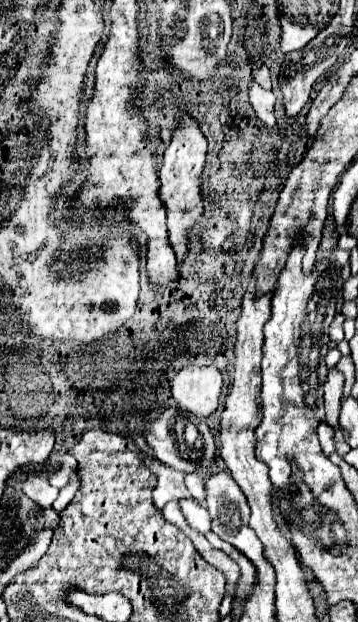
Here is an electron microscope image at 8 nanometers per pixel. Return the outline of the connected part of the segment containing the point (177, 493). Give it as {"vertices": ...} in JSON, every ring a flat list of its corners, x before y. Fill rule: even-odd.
{"vertices":[[142,452,142,462,158,476,158,484,152,492,152,502,158,510,162,510,168,500,180,500,180,498,190,496,186,486,184,486,184,474,182,472,162,464,160,460,156,460,144,452]]}

